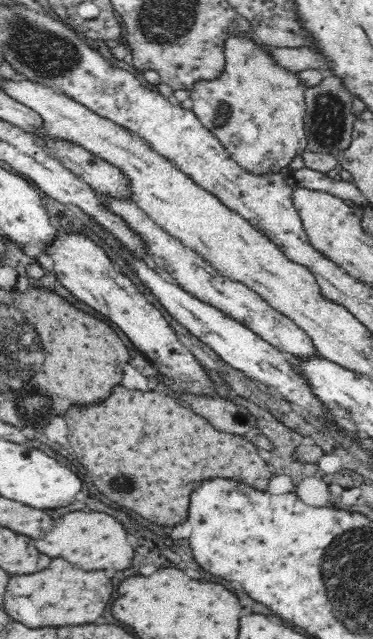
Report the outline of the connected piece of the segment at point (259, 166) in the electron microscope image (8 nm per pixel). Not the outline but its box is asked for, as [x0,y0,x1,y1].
[189,36,306,176]

